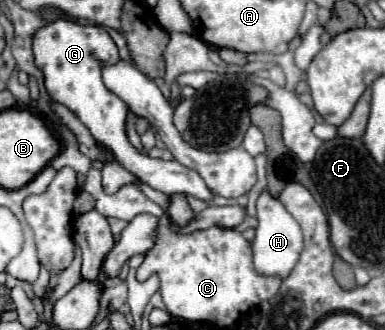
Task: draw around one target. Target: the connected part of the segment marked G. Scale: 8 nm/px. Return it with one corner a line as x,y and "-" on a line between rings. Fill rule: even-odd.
61,17
61,19
37,29
37,33
33,35
33,57
35,57
37,69
45,77
45,91
49,93
49,97
53,101
69,107
77,115
77,119
91,131
95,141
99,145
103,145
107,151
113,151
113,159
123,169
127,169
139,181
147,183
149,187
161,191
165,195
185,193
185,195
195,195
205,201
209,201
213,197
213,193
207,189
205,181
193,169
187,169
177,161
153,159
147,153
143,153
131,145
127,131
125,131
125,117
129,113
129,107
123,99
119,99
115,93
111,93
101,79
103,67
115,65
121,59
115,41
103,27
79,25
71,19

